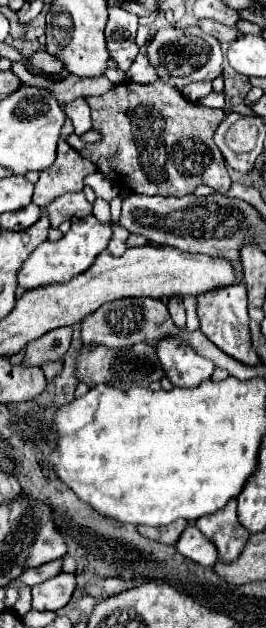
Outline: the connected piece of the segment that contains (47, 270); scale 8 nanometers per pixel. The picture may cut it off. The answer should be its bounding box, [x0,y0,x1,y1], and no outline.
[17,215,113,291]

